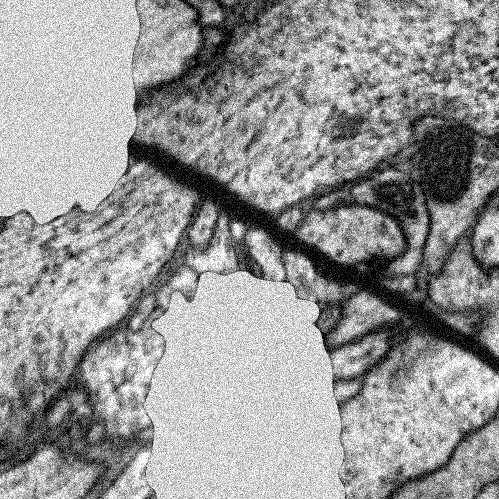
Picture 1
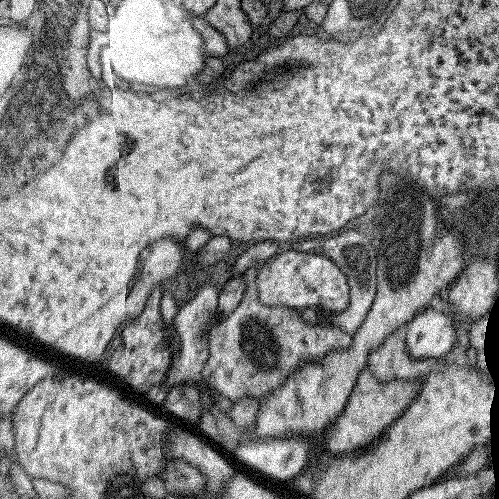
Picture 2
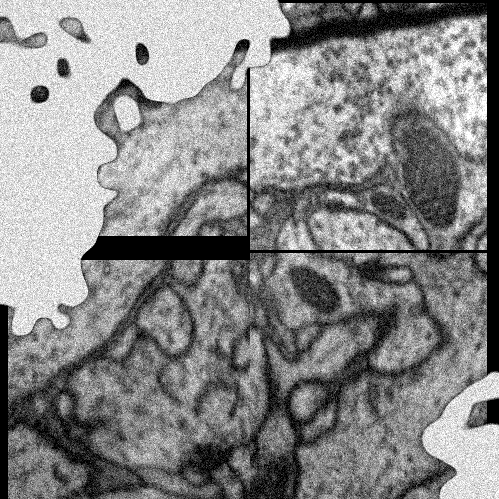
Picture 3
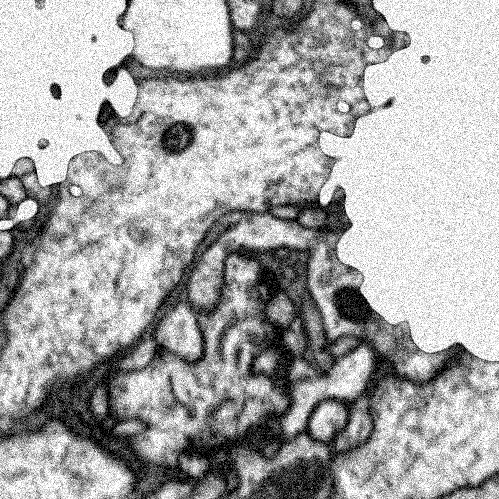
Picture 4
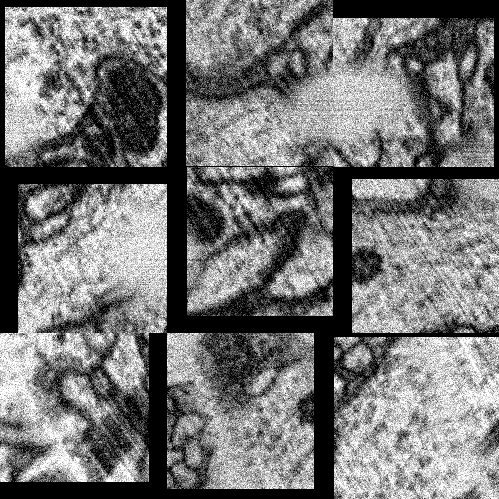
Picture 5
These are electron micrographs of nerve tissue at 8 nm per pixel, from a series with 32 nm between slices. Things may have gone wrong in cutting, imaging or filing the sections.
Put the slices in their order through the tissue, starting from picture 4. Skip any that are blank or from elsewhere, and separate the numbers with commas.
4, 3, 5, 1, 2

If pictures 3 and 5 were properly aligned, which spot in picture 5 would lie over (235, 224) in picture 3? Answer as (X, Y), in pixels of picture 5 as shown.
(421, 47)

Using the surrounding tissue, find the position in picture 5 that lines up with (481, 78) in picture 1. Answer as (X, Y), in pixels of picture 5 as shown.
(151, 18)

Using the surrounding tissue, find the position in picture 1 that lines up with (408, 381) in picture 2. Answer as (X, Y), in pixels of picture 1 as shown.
(481, 304)

